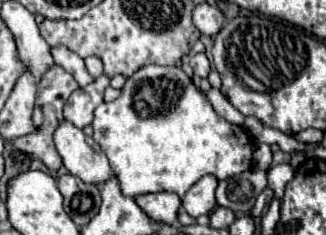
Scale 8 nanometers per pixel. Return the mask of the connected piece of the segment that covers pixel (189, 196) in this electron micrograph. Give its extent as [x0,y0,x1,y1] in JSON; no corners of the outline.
[181,174,219,218]

